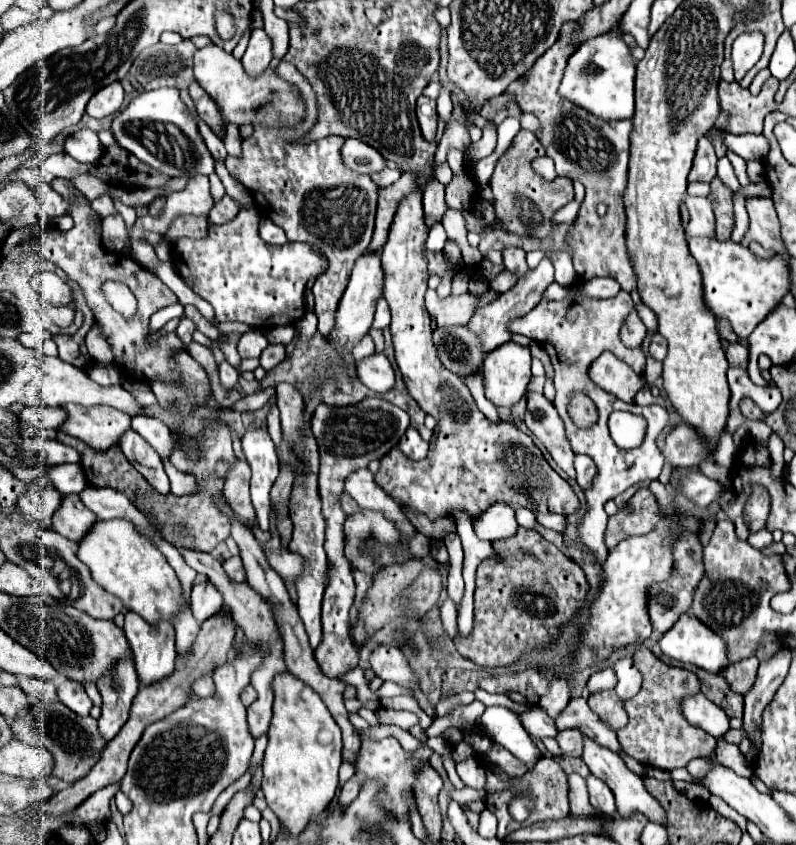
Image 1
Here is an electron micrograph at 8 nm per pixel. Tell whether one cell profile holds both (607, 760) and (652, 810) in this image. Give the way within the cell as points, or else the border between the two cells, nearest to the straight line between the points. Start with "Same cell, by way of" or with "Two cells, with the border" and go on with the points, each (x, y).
Same cell, by way of (626, 789)

